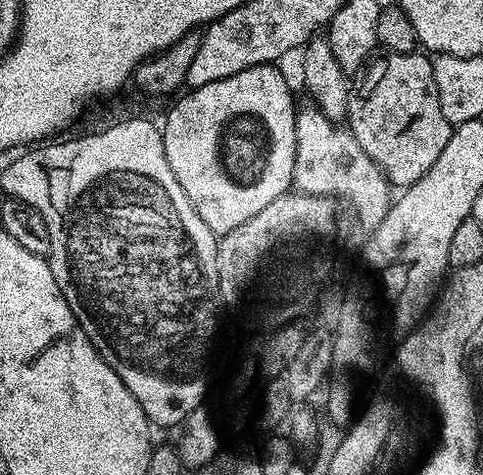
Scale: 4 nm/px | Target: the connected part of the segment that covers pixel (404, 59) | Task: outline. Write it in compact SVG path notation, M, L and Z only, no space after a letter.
M386 53L383 59L375 58L365 68L362 84L351 94L348 108L350 134L375 168L381 174L383 171L398 189L411 187L432 169L436 157L448 145L452 130L440 109L432 62L420 54Z

